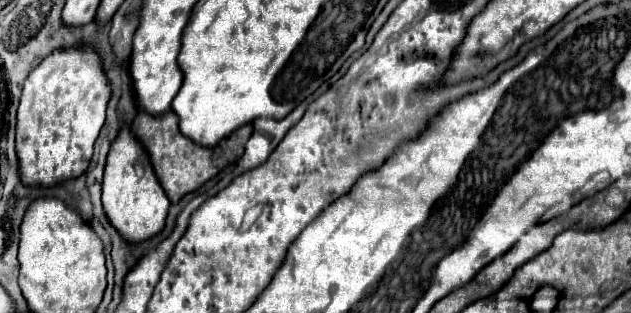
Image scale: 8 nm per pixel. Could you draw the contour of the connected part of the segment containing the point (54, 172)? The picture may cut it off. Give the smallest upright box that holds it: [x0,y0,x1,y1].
[16,44,112,186]

